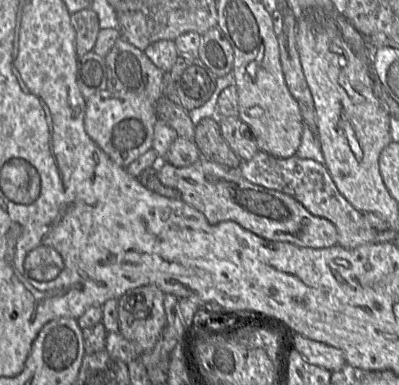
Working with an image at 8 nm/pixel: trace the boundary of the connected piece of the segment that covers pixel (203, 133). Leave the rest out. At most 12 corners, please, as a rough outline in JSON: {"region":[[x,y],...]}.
{"region":[[217,117],[195,126],[202,158],[236,170],[243,162],[224,140]]}

